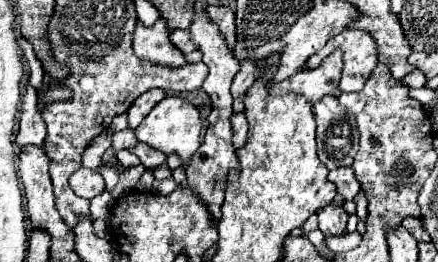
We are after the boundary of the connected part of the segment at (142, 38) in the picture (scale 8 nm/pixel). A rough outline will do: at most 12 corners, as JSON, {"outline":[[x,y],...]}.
{"outline":[[166,21],[138,22],[134,52],[154,64],[180,68],[184,54],[172,46]]}

